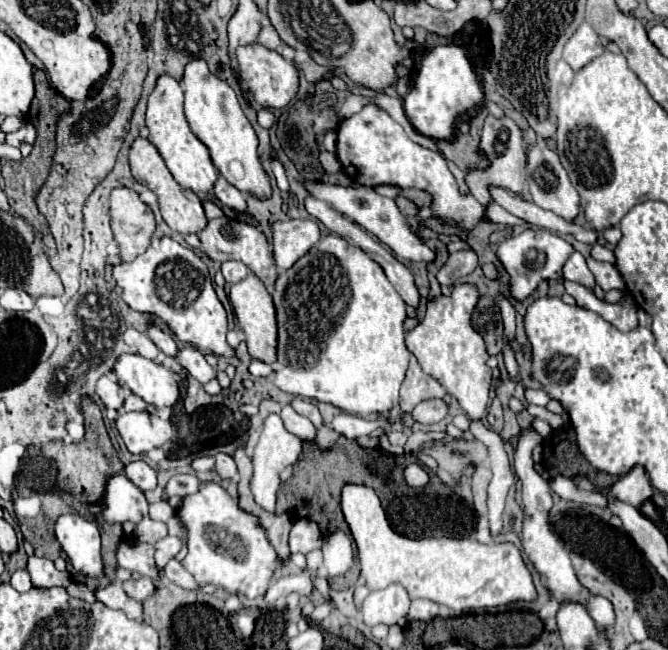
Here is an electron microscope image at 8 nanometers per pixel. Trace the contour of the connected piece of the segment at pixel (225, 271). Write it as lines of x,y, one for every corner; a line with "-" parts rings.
224,261
222,263
222,275
224,275
226,283
238,283
248,273
250,273
250,269
244,263
240,263
240,261

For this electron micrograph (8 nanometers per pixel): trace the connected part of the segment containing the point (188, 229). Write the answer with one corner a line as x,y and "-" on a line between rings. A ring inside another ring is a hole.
138,137
132,147
130,147
130,167
132,167
132,175
136,177
138,183
148,185
156,195
158,195
158,203
160,203
160,213
162,219
168,223
168,227
172,227
174,231
188,235
188,233
200,233
206,227
206,213
202,209
202,201
198,199
198,195
190,189
184,189
182,185
178,185
174,181
174,177
170,175
160,151
148,141

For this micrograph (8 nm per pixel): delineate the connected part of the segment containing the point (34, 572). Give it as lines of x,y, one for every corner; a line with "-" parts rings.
28,557
26,571
30,573
34,587
66,587
70,583
70,575
58,571
50,559

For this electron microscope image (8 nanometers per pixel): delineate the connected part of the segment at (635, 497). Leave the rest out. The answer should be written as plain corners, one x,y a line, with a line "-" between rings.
634,467
630,473
622,475
610,491
614,497
618,497
624,503
630,503
634,507
640,507
646,499
652,497
652,485
644,473
642,467

